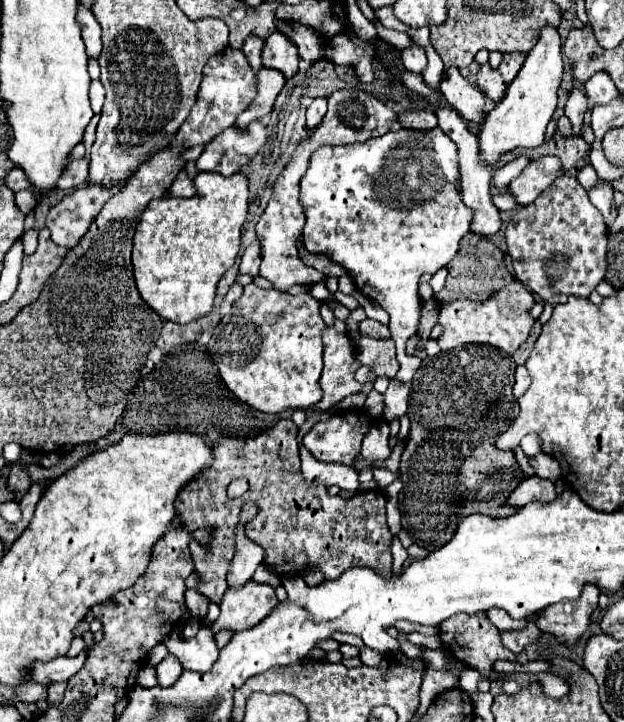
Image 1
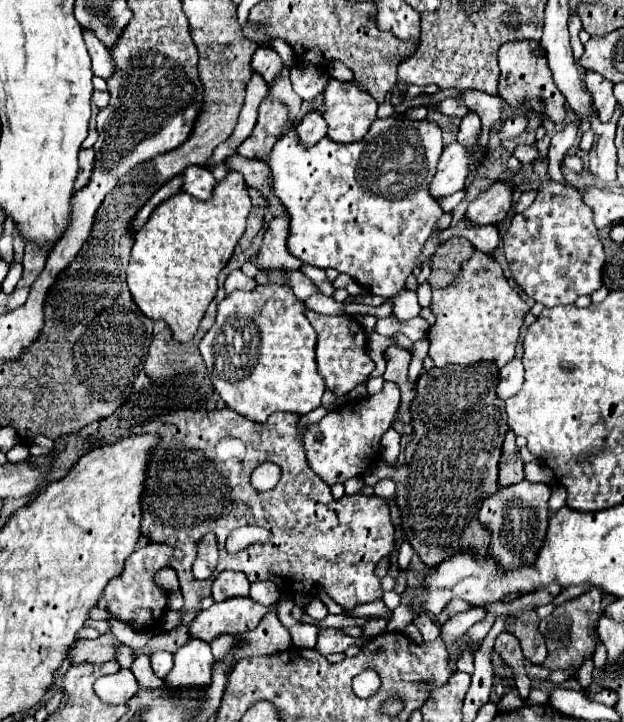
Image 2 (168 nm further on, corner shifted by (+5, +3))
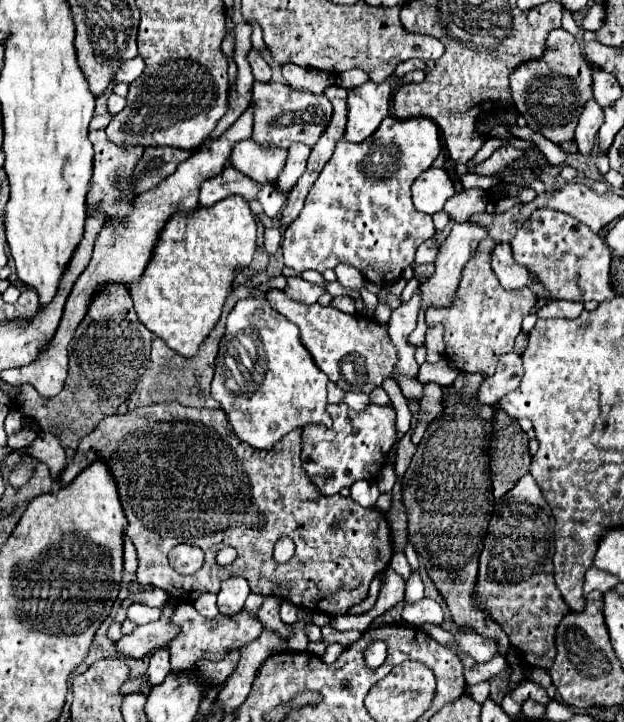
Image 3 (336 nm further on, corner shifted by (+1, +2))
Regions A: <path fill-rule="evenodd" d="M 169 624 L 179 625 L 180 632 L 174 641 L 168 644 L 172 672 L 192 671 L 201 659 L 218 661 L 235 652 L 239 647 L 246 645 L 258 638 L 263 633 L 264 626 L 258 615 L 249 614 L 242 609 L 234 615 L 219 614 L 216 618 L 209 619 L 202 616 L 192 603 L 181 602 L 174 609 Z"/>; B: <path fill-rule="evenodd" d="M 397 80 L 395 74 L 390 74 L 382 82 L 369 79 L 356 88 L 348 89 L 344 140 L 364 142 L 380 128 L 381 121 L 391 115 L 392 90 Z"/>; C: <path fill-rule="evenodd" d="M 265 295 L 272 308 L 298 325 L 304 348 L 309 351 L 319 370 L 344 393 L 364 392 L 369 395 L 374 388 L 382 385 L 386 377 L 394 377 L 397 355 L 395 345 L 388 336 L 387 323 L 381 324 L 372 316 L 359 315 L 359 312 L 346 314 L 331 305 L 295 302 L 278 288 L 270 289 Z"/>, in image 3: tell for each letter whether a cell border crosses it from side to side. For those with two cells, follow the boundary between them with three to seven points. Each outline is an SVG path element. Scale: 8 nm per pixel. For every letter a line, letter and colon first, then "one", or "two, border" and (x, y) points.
A: one
B: one
C: one

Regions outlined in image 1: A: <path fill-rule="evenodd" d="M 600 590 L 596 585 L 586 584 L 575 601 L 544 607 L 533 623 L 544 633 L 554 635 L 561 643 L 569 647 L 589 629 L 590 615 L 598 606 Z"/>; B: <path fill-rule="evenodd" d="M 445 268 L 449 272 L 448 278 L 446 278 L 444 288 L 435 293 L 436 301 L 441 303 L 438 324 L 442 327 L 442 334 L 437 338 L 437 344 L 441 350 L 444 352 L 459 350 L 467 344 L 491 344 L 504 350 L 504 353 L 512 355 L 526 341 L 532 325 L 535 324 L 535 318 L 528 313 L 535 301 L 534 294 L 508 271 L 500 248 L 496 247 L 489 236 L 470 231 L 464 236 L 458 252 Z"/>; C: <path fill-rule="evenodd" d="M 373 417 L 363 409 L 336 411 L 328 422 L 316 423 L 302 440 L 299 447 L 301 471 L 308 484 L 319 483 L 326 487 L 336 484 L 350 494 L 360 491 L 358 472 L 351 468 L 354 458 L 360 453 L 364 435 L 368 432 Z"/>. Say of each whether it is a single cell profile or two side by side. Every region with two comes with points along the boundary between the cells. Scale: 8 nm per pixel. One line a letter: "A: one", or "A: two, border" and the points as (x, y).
A: one
B: two, border (515, 280), (485, 300), (462, 298), (441, 303)
C: two, border (302, 445), (319, 461), (338, 462), (350, 466)

